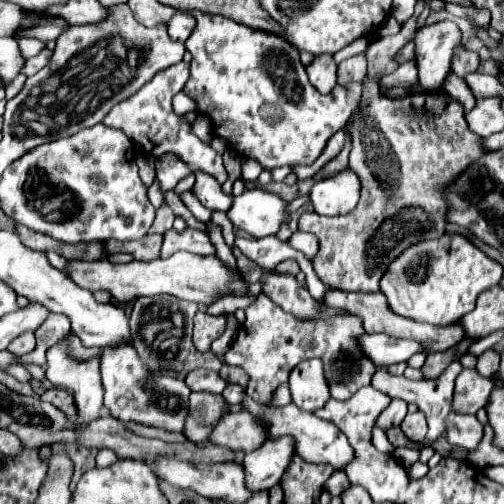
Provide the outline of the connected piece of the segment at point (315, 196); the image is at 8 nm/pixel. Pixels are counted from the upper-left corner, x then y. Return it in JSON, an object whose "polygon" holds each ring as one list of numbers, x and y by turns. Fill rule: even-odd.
{"polygon":[[344,169,334,177,314,183,310,201,314,205,314,211,318,211,320,215,348,215,360,201,360,187,360,177,352,169]]}

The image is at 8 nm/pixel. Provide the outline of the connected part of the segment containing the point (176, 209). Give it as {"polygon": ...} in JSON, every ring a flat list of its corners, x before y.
{"polygon":[[173,190,164,195,164,200,176,216,180,216,184,219,187,226,206,232,206,225,203,222,198,221,193,216,190,210,185,206,180,197,176,195]]}

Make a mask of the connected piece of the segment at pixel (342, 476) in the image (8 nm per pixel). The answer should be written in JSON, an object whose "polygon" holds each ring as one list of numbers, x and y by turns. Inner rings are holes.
{"polygon":[[332,473,332,477,326,481,326,487,330,489,330,493,332,495,336,495,336,497,342,497,342,493,344,493,344,489,348,489,350,487,350,481,348,481,348,477,346,477,346,473]]}

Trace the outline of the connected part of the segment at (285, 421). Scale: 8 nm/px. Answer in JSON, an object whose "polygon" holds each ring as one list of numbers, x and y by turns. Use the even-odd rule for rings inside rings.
{"polygon":[[246,397,244,399,244,407,246,407,248,413,264,417,270,423,268,437,292,435,294,441,296,441,296,455,300,455,308,463,332,465,336,471,344,471,346,465,354,459,354,449,350,447,350,443,344,437,344,433,340,433,340,429,336,429,336,425,332,425,330,421,318,419,314,413,302,411,294,403,290,403,286,407,268,407,268,405,258,405,256,401,252,401,250,397]]}

